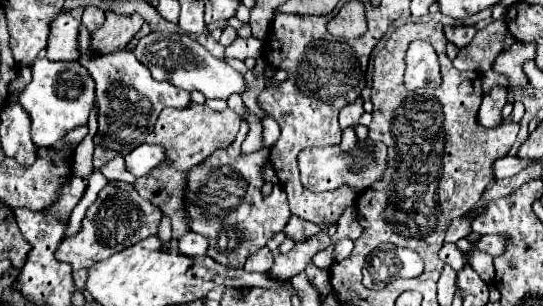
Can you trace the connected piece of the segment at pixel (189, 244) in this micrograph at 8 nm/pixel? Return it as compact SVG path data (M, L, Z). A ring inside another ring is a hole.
M188 232L180 238L178 244L180 250L184 250L184 254L192 254L192 256L204 256L208 250L208 240L202 234L196 232Z

